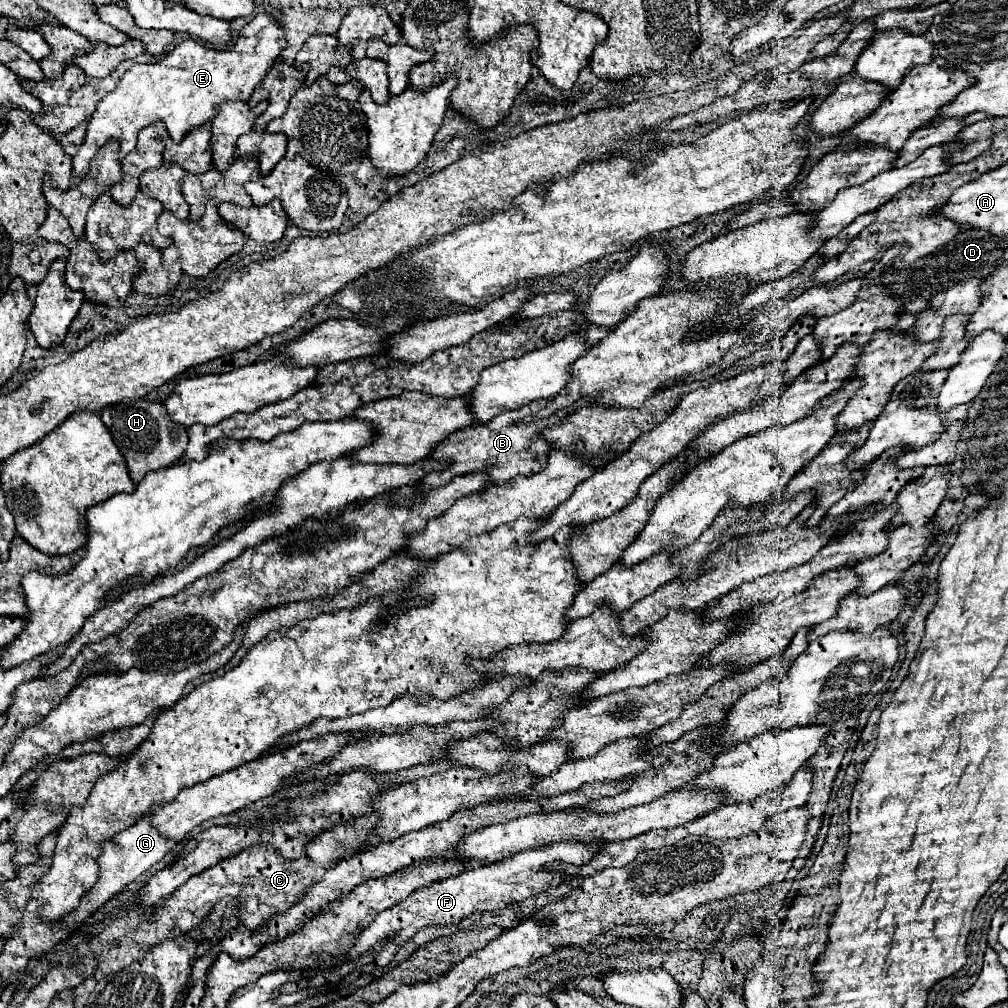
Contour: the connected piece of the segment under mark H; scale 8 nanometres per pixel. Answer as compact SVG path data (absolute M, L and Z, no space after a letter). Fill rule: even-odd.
M125 400L125 402L105 408L101 412L101 420L111 432L121 454L125 456L133 482L143 480L147 472L177 464L177 460L181 460L187 450L187 440L189 440L187 428L183 424L173 422L171 416L167 414L167 408L159 402Z

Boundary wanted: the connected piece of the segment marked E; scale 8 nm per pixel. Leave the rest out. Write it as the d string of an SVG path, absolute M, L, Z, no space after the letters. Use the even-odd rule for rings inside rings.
M257 14L241 30L233 50L211 50L211 48L207 48L198 41L187 38L157 64L133 64L125 72L125 76L121 78L117 88L99 100L93 116L89 118L85 140L83 140L79 152L73 158L73 180L75 180L75 184L79 184L89 174L89 162L93 160L97 150L107 140L117 140L119 142L119 146L121 146L119 160L123 160L125 154L129 154L135 148L137 134L143 128L147 128L149 124L163 122L169 136L171 136L171 140L181 142L191 130L207 124L215 116L215 106L219 102L225 102L225 100L243 100L243 102L247 102L251 98L253 90L265 78L267 70L275 64L281 48L285 48L285 36L283 36L279 24L275 20L269 20L269 16L265 16L265 14Z

